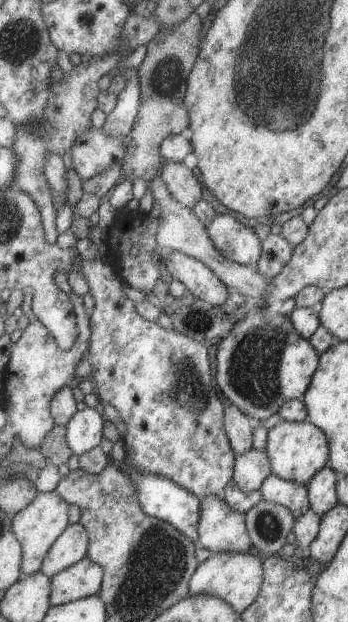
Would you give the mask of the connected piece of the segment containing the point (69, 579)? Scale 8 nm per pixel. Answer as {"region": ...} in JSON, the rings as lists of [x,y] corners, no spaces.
{"region":[[[87,555],[50,578],[51,606],[62,605],[92,594],[101,586],[103,569]]]}

